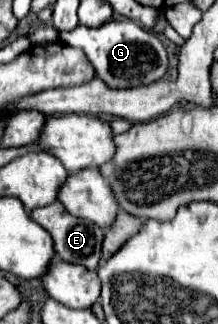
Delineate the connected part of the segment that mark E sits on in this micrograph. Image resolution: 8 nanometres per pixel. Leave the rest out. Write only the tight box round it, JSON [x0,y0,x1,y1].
[31,203,103,269]

